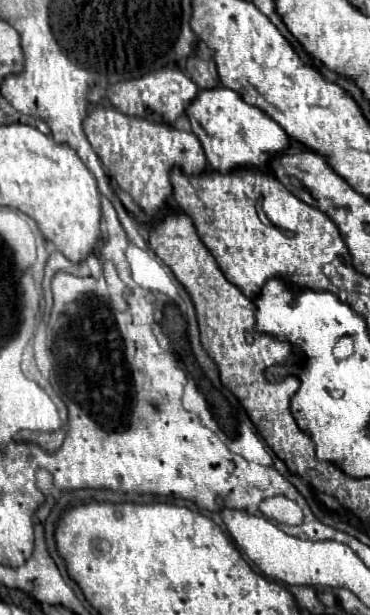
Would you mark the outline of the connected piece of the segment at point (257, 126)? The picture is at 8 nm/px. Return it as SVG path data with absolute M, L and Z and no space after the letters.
M227 87L203 89L185 109L193 133L199 137L207 163L215 171L231 171L231 167L267 169L267 159L287 149L287 133L261 109L247 105L237 91Z

